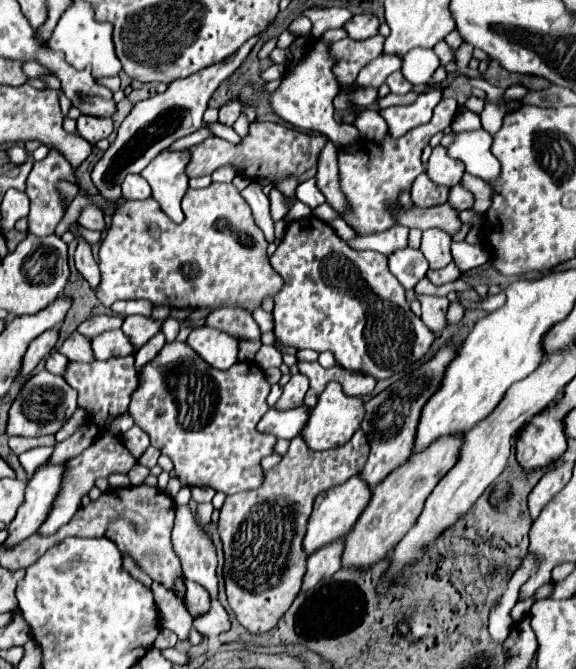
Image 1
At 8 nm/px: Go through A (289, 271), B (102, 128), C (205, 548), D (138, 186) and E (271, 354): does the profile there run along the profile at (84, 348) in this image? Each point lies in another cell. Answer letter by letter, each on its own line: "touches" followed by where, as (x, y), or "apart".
A: apart
B: apart
C: apart
D: apart
E: apart

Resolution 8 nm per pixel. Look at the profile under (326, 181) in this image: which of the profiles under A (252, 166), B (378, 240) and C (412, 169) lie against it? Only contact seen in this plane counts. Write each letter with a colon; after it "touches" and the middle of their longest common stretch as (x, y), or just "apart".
A: touches (317, 158)
B: apart
C: touches (339, 184)

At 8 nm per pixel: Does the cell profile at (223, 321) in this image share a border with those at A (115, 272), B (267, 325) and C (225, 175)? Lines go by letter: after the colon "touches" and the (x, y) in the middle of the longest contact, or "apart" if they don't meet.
A: touches (232, 307)
B: touches (256, 323)
C: apart

